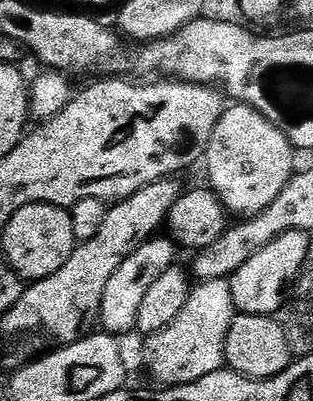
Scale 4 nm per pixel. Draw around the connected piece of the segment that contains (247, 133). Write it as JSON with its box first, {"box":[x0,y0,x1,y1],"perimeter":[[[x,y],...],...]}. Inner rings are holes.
{"box":[203,103,295,218],"perimeter":[[[234,103],[221,113],[215,134],[211,134],[211,142],[203,157],[205,172],[209,175],[208,187],[220,198],[226,213],[233,215],[234,212],[237,218],[258,216],[267,210],[267,206],[271,206],[271,202],[275,202],[275,198],[279,198],[279,194],[283,194],[283,186],[293,179],[293,155],[295,149],[291,141],[262,112],[257,112],[247,104]]]}

